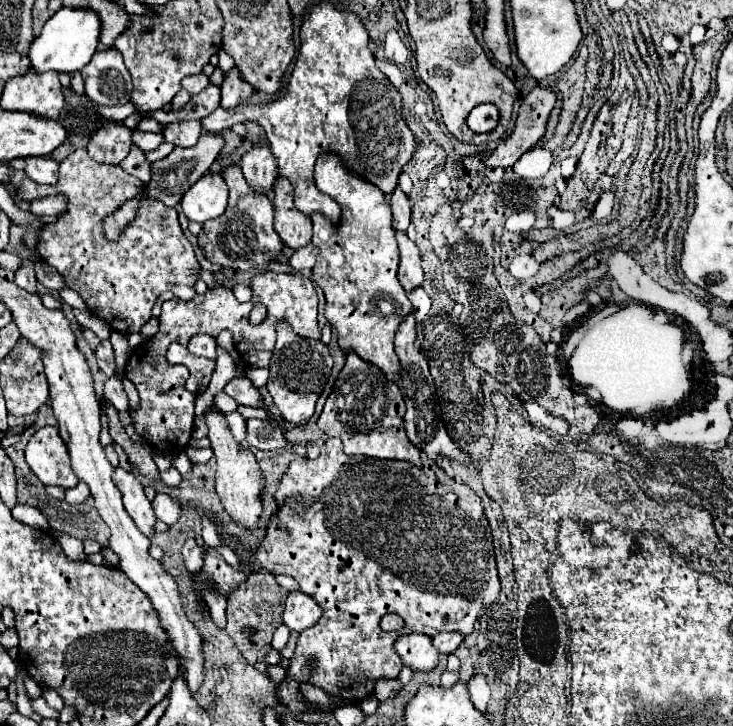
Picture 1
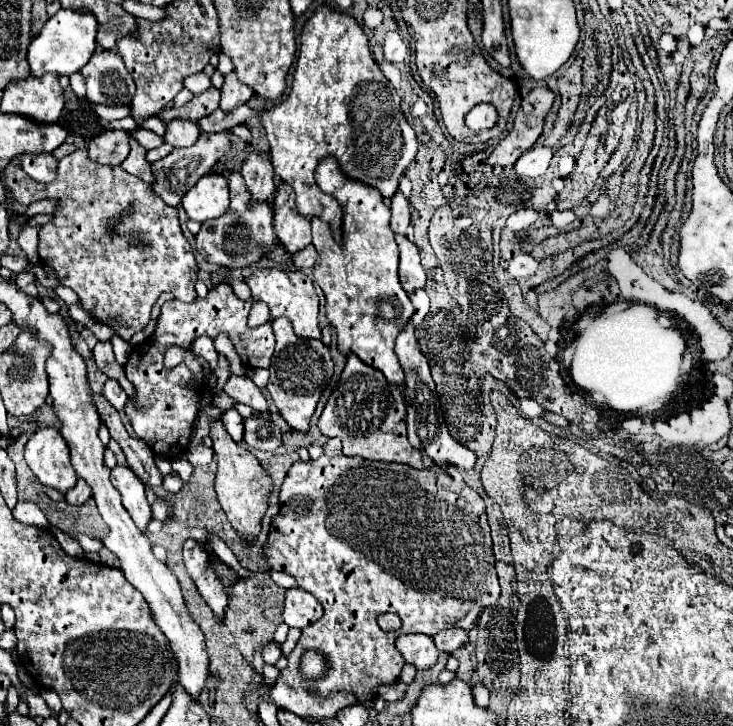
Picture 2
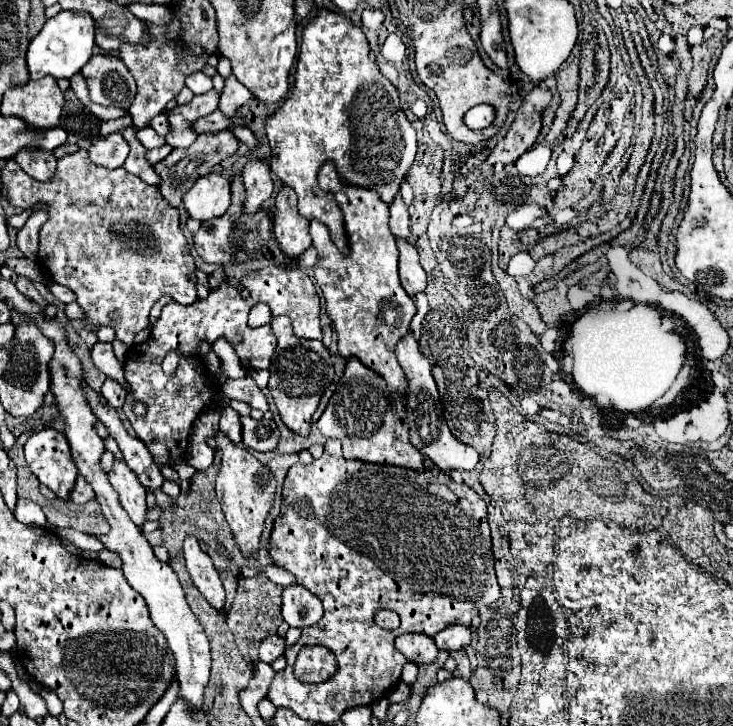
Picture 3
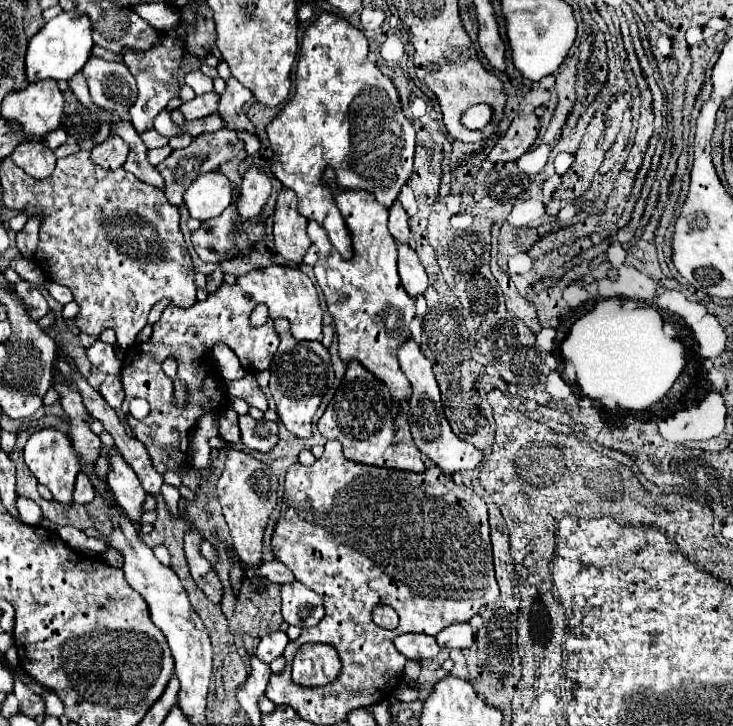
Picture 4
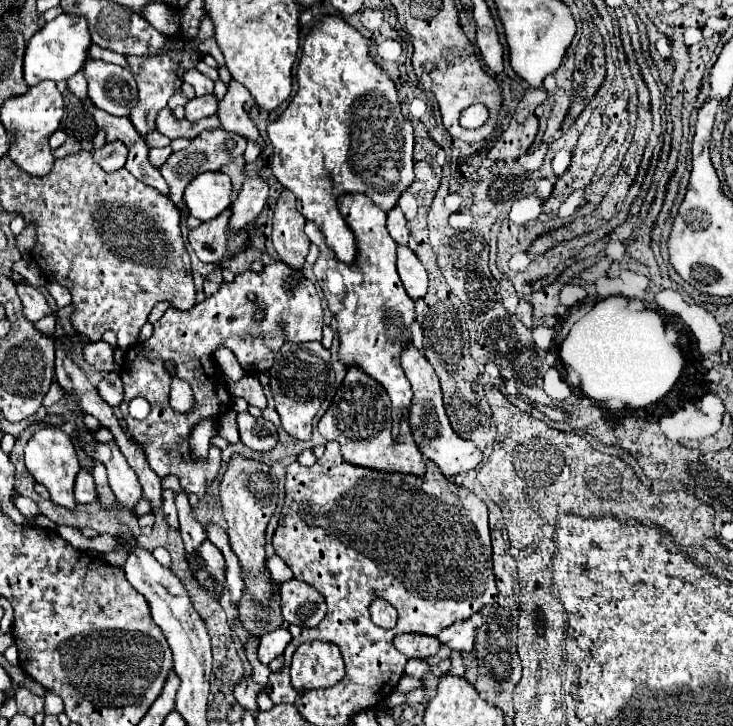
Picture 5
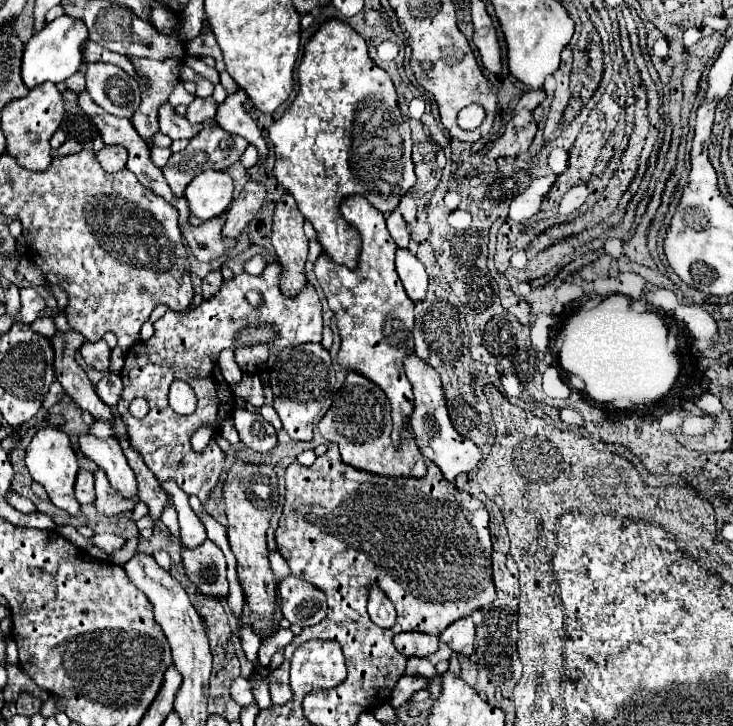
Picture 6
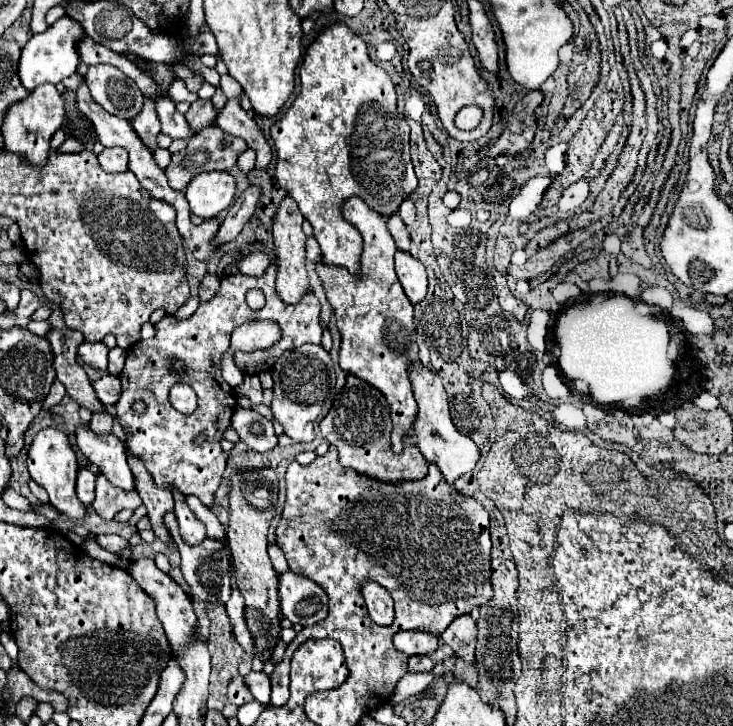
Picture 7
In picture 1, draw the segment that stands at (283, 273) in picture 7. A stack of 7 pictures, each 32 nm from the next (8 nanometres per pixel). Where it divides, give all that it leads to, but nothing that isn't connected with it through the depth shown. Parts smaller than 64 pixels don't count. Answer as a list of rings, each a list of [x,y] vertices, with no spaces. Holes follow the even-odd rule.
[[[278,178],[274,184],[274,230],[284,246],[298,250],[312,240],[312,222],[294,206],[294,188],[288,180]]]

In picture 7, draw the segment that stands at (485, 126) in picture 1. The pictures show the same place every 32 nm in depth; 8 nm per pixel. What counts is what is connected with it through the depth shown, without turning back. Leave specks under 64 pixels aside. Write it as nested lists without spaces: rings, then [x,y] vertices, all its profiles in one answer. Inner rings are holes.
[[[464,106],[456,114],[454,124],[458,130],[474,130],[480,124],[480,116],[482,116],[482,110],[478,106]]]

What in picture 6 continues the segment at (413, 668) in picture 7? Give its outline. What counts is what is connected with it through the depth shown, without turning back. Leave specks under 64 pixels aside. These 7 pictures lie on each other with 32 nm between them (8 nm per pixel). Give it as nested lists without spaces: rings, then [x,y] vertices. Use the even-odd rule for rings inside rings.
[[[408,658],[408,668],[406,668],[406,674],[424,674],[424,676],[430,676],[430,674],[436,674],[436,666],[428,660],[428,658]]]

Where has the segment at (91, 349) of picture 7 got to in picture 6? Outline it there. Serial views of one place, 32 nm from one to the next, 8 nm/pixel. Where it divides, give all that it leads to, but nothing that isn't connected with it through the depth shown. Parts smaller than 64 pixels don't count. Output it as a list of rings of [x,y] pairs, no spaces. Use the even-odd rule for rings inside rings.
[[[104,340],[100,342],[84,342],[80,346],[80,354],[84,358],[84,362],[96,370],[100,370],[100,362],[110,362],[110,348]]]

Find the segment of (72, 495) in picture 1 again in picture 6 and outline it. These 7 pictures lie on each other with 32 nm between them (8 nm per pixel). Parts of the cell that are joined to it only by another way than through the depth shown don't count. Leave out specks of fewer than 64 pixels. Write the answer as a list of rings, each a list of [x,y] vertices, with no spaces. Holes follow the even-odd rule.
[[[80,470],[76,478],[76,498],[80,504],[90,504],[94,500],[94,474]]]

